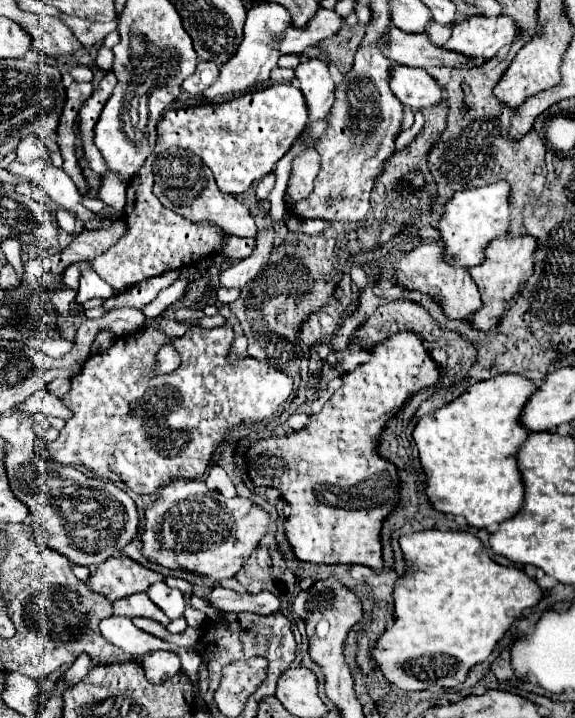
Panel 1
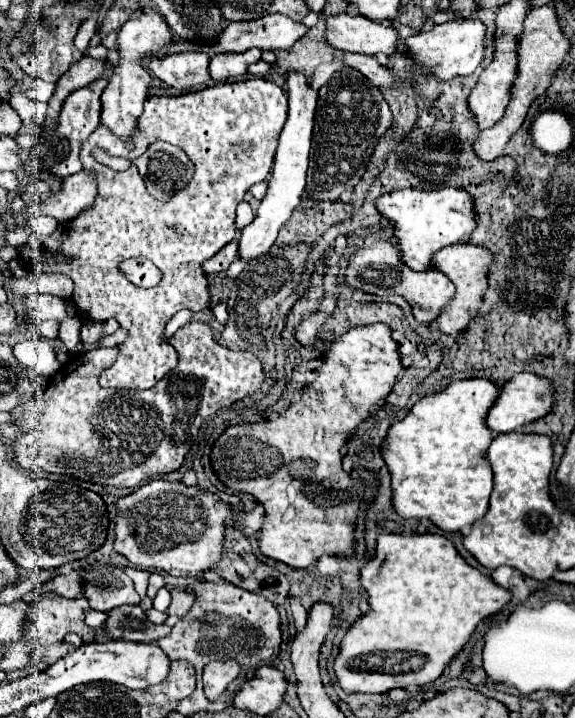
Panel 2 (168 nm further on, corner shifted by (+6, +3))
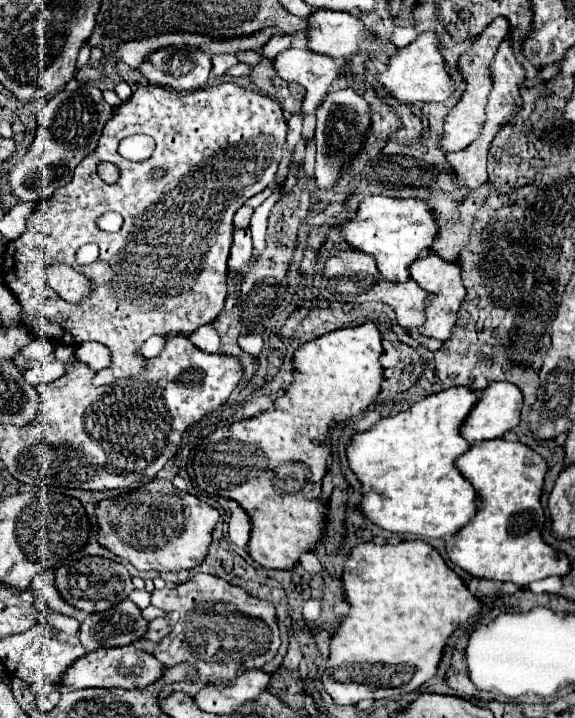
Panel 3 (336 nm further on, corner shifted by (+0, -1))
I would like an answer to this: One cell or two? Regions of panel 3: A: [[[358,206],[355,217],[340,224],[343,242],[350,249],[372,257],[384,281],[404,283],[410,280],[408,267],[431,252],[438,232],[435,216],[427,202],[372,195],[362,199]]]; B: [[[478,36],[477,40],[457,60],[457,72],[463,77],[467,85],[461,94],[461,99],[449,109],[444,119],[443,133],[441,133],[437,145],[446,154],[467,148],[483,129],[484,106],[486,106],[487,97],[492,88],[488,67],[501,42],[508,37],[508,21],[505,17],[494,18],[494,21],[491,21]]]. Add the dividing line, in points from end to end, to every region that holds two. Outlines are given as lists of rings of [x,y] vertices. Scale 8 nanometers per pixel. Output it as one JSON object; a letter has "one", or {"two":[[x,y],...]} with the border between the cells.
{"A":"one","B":"one"}

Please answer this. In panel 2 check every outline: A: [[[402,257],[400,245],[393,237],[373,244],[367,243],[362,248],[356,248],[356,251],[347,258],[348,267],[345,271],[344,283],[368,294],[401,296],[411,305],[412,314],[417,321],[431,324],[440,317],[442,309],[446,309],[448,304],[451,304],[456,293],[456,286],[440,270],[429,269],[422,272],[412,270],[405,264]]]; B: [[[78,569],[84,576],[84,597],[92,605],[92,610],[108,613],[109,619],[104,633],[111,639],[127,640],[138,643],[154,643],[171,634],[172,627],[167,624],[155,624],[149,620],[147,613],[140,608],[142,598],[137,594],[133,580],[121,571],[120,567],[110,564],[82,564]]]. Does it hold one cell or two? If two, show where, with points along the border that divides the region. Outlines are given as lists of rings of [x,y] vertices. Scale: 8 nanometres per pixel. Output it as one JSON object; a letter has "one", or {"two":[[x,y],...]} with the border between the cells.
{"A":"one","B":{"two":[[139,605],[119,605],[107,612]]}}

